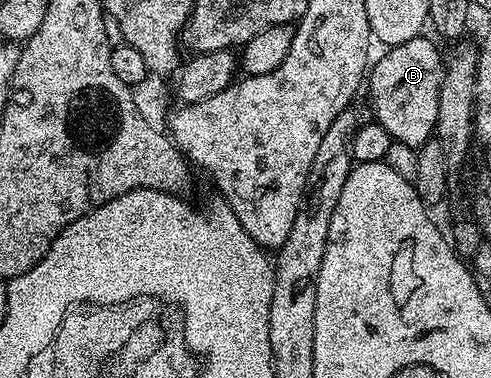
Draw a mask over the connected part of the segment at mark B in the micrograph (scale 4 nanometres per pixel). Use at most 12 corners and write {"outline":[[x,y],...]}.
{"outline":[[424,35],[367,76],[372,119],[419,149],[436,133],[443,52]]}

